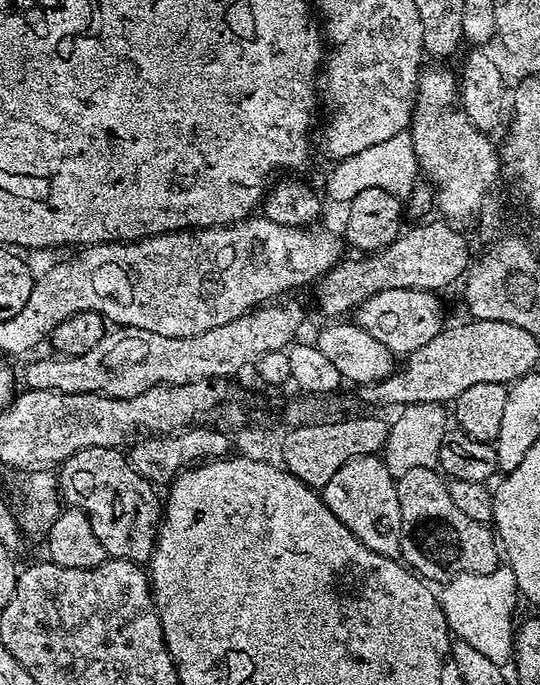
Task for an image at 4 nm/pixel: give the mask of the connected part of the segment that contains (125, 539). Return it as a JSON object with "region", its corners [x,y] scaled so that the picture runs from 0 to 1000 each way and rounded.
{"region":[[[154,654],[144,657],[109,679],[107,718],[120,730],[120,737],[154,742],[159,756],[167,756],[167,768],[174,774],[174,785],[189,791],[194,807],[209,818],[239,818],[267,826],[280,819],[281,806],[289,801],[293,778],[300,764],[300,730],[289,726],[291,714],[267,695],[257,695],[244,685],[243,670],[220,654]]]}

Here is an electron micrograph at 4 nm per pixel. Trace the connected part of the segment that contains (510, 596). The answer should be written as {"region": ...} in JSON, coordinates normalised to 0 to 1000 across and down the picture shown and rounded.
{"region":[[[939,826],[919,829],[907,838],[839,839],[835,845],[813,860],[811,874],[815,889],[830,909],[830,921],[843,933],[867,937],[907,966],[933,972],[952,958],[952,909],[948,898],[956,893],[959,860],[952,832]]]}

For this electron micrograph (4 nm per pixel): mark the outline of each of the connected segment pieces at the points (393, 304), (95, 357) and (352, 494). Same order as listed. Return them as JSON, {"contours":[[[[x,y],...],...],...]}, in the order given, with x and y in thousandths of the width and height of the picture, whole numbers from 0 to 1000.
{"contours":[[[[717,420],[672,438],[667,448],[657,451],[656,467],[678,488],[685,488],[685,493],[700,493],[700,499],[707,499],[707,505],[715,505],[728,520],[754,523],[804,495],[819,480],[813,447],[785,444],[785,438],[787,428],[774,423]]],[[[498,441],[469,450],[456,460],[433,464],[433,470],[419,470],[419,476],[396,476],[396,482],[381,482],[381,488],[352,493],[307,493],[304,488],[278,488],[278,482],[209,477],[178,505],[159,512],[156,520],[70,527],[65,565],[94,566],[106,572],[178,572],[183,578],[231,584],[294,561],[350,561],[361,555],[430,552],[435,543],[448,542],[457,531],[459,536],[472,533],[474,526],[485,523],[485,517],[524,514],[550,495],[548,483],[563,467],[563,450],[556,444],[519,442],[526,441]]],[[[702,664],[657,667],[641,674],[596,714],[596,728],[619,756],[644,771],[670,797],[702,812],[739,813],[744,745],[737,745],[733,701]]]]}

